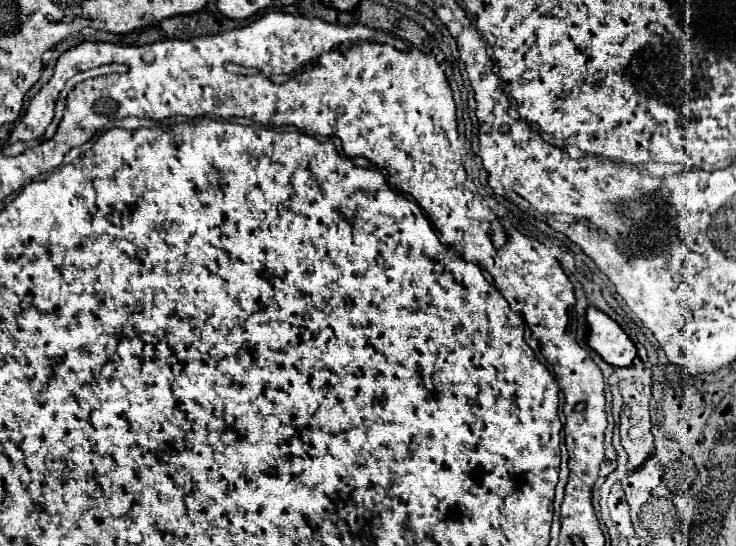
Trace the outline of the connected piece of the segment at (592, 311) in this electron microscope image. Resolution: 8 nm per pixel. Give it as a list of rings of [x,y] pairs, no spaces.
[[[590,306],[586,312],[586,322],[590,328],[588,346],[600,354],[610,366],[628,366],[636,356],[636,346],[628,334],[602,310]]]

